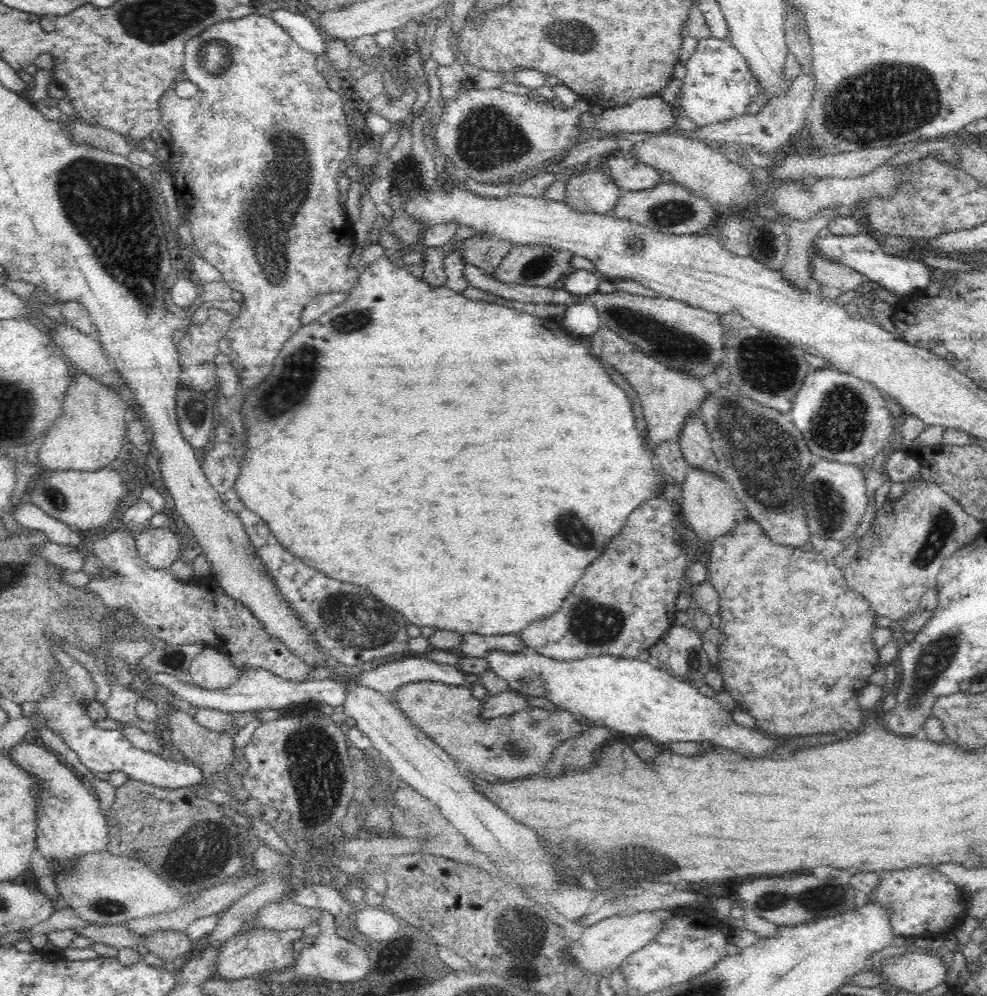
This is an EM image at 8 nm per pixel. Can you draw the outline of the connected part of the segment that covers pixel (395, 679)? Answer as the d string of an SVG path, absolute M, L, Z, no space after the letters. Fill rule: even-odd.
M405 657L401 661L386 662L370 672L362 672L350 679L353 684L361 684L388 695L410 682L432 681L462 686L467 684L465 676L466 673L454 665L438 664L419 657Z

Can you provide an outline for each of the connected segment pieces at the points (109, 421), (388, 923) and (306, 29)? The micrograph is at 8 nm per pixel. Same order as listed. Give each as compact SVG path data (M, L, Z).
M70 368L72 382L63 400L63 413L46 432L37 452L39 474L62 470L100 470L110 467L125 446L126 418L129 404L109 386L84 374L79 368Z
M360 906L357 913L356 928L360 934L376 942L391 941L400 928L400 920L385 907Z
M277 9L268 12L280 26L298 43L304 50L325 58L327 38L314 25L305 12L292 13L285 9Z

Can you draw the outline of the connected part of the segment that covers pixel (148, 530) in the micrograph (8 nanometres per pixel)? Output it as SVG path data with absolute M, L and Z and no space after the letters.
M149 525L135 538L140 558L153 569L168 569L179 560L180 538L177 531Z

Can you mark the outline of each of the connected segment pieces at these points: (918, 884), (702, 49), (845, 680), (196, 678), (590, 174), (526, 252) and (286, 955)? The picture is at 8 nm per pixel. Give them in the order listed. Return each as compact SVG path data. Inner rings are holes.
M910 868L896 872L880 872L877 890L866 902L876 901L888 907L894 936L931 937L943 940L954 933L967 916L968 901L963 890L937 868Z
M714 37L700 39L697 47L684 62L687 75L678 95L676 106L682 108L685 116L702 127L714 122L734 120L748 114L748 106L757 99L758 84L749 70L748 63L729 37L720 40Z
M754 520L740 521L730 532L713 541L705 560L707 567L707 580L718 591L719 609L718 616L721 619L719 630L719 672L723 678L723 690L729 691L738 707L754 717L756 726L762 732L768 734L784 734L784 736L808 736L808 734L828 734L828 732L840 732L840 730L856 730L864 714L854 702L854 696L858 690L862 690L869 684L868 678L876 672L880 665L878 661L878 649L874 646L872 632L874 632L874 618L877 614L872 605L862 594L852 590L844 579L844 569L839 569L833 561L825 559L820 553L807 548L788 547L776 544L772 541L762 526Z
M212 647L202 649L192 660L188 671L192 677L192 684L208 690L228 688L239 678L238 671L231 665L229 658Z
M603 167L574 174L568 181L565 192L564 201L572 209L600 214L610 213L622 194L622 190L605 173Z
M513 246L491 276L502 283L550 288L568 271L573 256L551 246Z
M254 926L246 932L234 936L228 940L224 946L220 946L220 956L216 964L216 975L222 979L240 980L244 977L258 977L262 972L282 970L287 966L293 965L295 940L304 938L303 930L295 928L288 930L272 930L264 927Z

